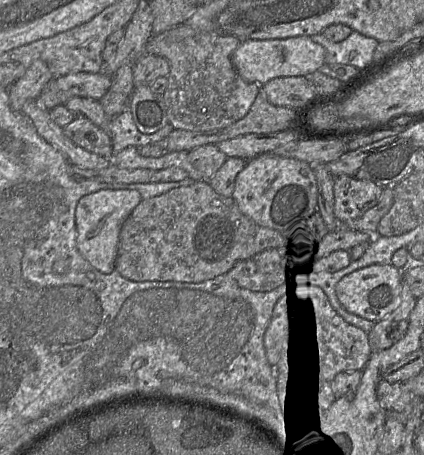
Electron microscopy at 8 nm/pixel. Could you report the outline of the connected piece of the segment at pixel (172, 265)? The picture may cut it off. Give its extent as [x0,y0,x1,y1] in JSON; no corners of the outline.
[115,181,292,283]

